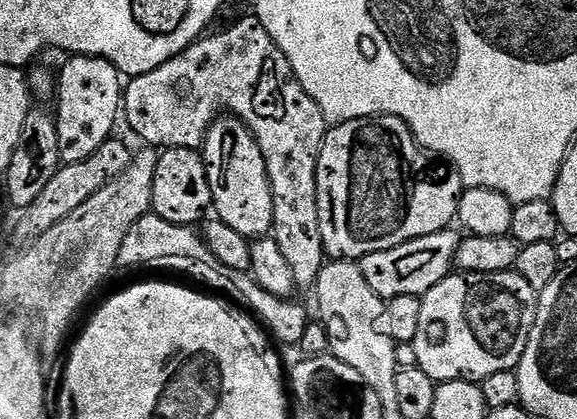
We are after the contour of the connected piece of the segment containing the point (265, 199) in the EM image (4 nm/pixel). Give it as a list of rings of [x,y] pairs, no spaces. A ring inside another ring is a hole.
[[[230,113],[219,115],[207,131],[205,128],[206,144],[200,147],[214,198],[213,214],[251,241],[269,236],[274,230],[274,190],[270,188],[264,153],[260,153],[256,137],[241,119]]]

